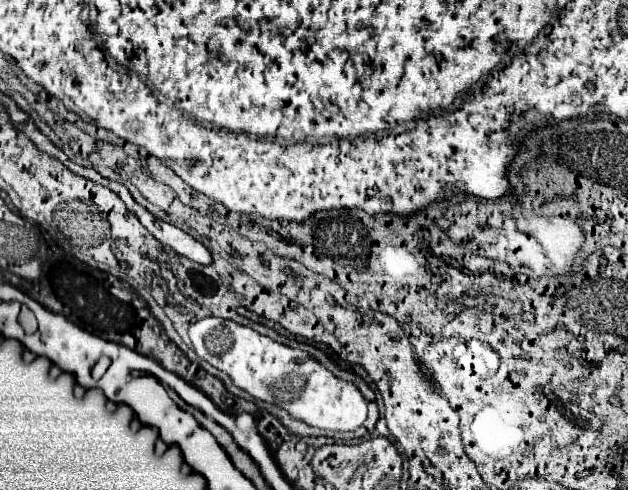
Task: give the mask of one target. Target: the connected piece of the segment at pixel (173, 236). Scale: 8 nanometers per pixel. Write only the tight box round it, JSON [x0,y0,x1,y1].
[132,198,212,266]

